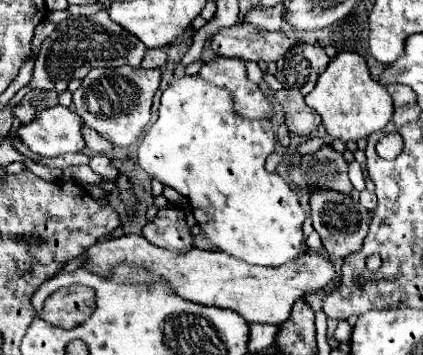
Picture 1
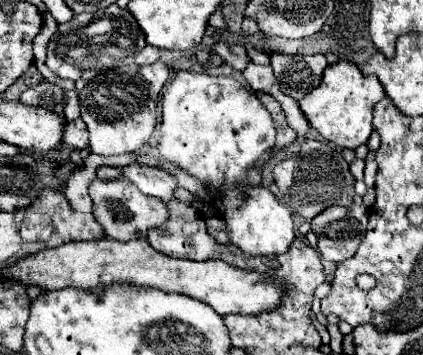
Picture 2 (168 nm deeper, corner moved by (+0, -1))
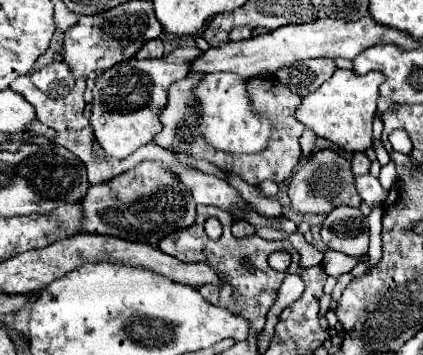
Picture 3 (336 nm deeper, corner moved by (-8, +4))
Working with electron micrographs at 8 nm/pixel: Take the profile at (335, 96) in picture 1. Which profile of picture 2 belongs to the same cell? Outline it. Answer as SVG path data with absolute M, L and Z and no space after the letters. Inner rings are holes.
M340 60L336 64L326 66L322 82L316 90L300 100L300 108L310 120L310 124L330 142L340 148L358 148L368 142L372 134L372 112L376 102L384 98L384 88L378 80L364 76L360 68L350 60Z

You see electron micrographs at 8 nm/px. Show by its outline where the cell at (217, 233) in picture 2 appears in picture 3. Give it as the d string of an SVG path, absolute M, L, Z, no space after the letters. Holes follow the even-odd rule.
M236 219L234 225L232 225L232 235L234 237L250 237L254 233L256 233L254 227L248 221L244 221L244 219Z

